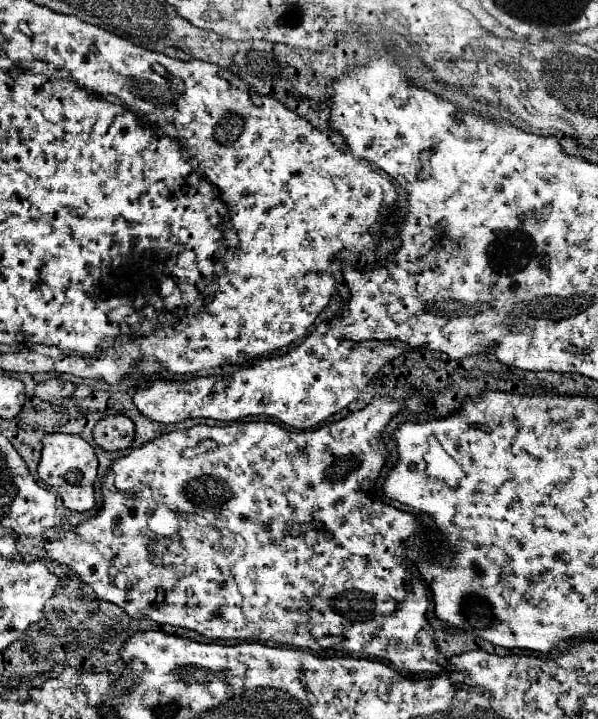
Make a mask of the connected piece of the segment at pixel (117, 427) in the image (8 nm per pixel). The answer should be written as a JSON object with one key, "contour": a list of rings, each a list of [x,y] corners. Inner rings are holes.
{"contour":[[[124,414],[106,416],[94,426],[94,440],[100,448],[114,452],[124,450],[134,440],[134,422]]]}

